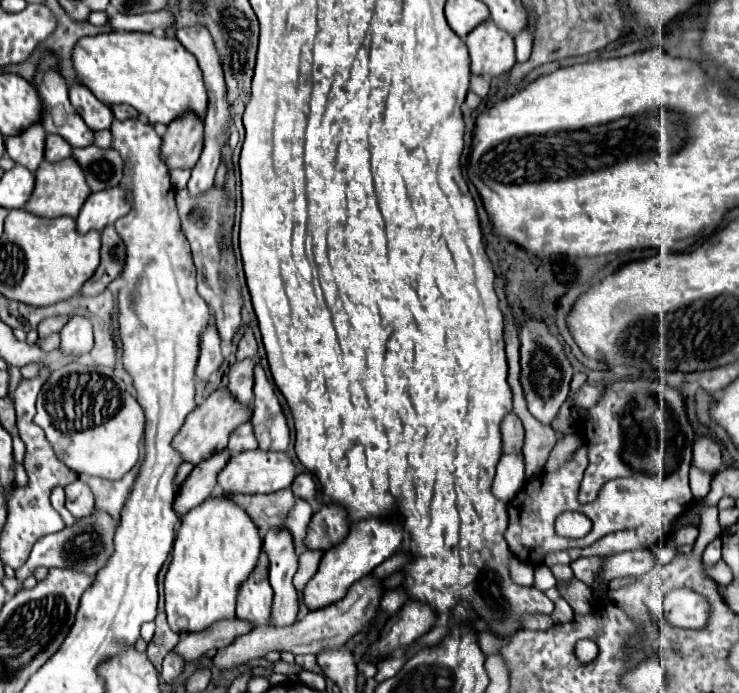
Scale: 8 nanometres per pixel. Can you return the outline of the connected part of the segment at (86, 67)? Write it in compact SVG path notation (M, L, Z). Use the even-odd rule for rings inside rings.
M110 32L110 34L86 36L76 44L72 60L78 76L94 92L98 100L102 100L104 104L130 104L132 108L138 110L138 114L146 116L150 124L156 122L170 124L172 120L180 118L186 112L204 118L204 112L208 108L208 94L196 58L178 40L160 38L146 32Z

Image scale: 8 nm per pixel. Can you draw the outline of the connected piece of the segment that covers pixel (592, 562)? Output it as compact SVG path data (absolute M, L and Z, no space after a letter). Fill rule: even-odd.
M578 558L578 560L570 562L570 568L578 580L592 586L594 574L600 570L600 558Z

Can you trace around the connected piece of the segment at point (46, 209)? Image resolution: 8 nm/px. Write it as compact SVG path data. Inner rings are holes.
M68 158L68 160L60 160L56 164L42 162L34 176L36 176L34 192L32 192L30 200L26 202L24 210L28 210L30 214L36 214L36 216L42 216L42 218L58 218L58 216L76 218L78 216L84 200L90 194L90 188L84 180L84 172L80 172L80 166L76 164L76 160Z

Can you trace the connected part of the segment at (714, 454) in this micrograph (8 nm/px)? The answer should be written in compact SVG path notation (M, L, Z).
M700 434L694 444L694 466L698 466L700 470L706 470L710 474L718 472L722 466L720 444L716 440Z

